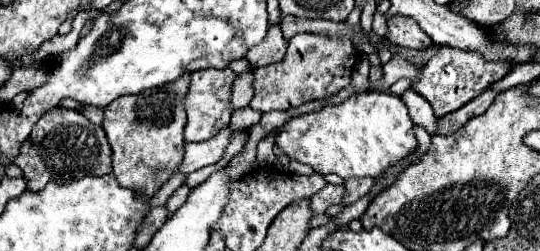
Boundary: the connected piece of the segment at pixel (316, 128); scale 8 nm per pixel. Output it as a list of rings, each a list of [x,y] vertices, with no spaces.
[[[386,92],[352,94],[338,106],[324,106],[318,112],[302,114],[284,124],[276,146],[286,156],[312,166],[318,174],[338,174],[340,178],[378,178],[390,166],[410,156],[418,142],[412,132],[412,120],[400,96]]]

